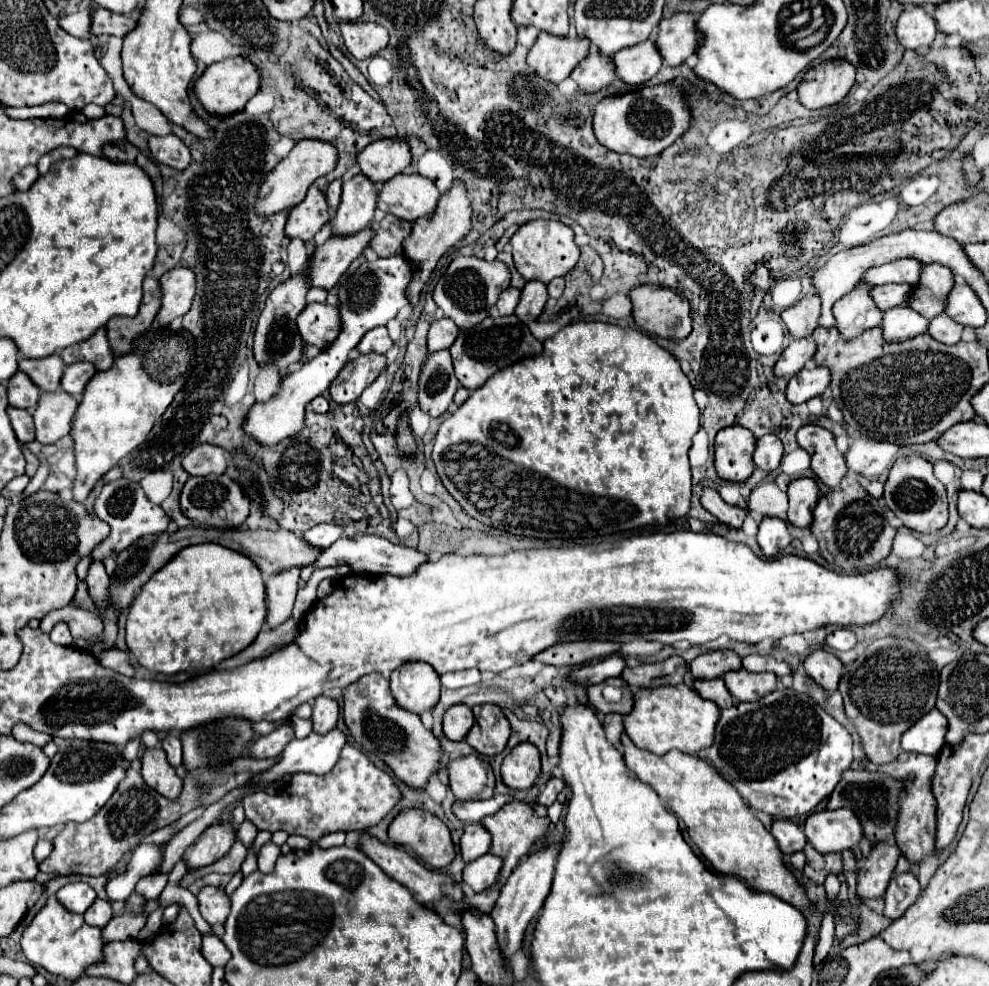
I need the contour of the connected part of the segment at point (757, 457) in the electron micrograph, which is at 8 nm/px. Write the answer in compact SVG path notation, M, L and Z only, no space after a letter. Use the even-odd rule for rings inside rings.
M764 435L756 443L754 451L754 463L758 469L774 471L780 465L782 459L782 441L776 435Z

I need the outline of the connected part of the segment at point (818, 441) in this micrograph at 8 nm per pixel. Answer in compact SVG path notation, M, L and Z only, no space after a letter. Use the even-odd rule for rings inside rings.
M810 423L804 425L796 437L798 437L798 445L804 451L808 451L812 459L810 467L816 473L816 477L830 489L838 489L848 469L844 463L844 455L836 449L834 435L828 429Z

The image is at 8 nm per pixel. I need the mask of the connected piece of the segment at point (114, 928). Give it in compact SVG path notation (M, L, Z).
M158 899L148 901L143 914L124 914L113 917L102 929L102 937L106 942L136 939L139 931L146 924L148 915L159 907Z

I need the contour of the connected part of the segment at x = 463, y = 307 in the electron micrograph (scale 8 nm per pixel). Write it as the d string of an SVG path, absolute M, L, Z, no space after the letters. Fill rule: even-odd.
M456 257L434 287L434 301L438 309L444 311L444 317L452 319L460 329L470 329L488 317L492 305L498 301L498 295L508 287L510 273L504 263L488 263L478 257Z

